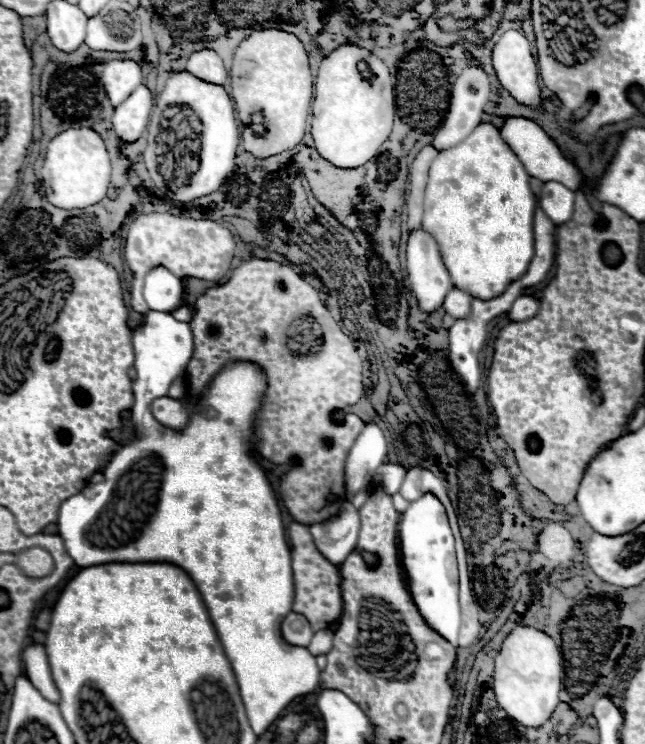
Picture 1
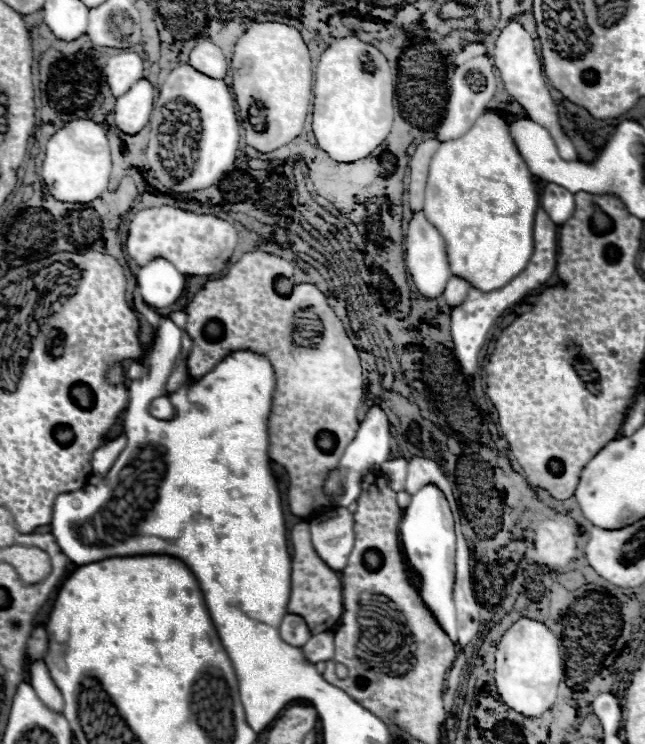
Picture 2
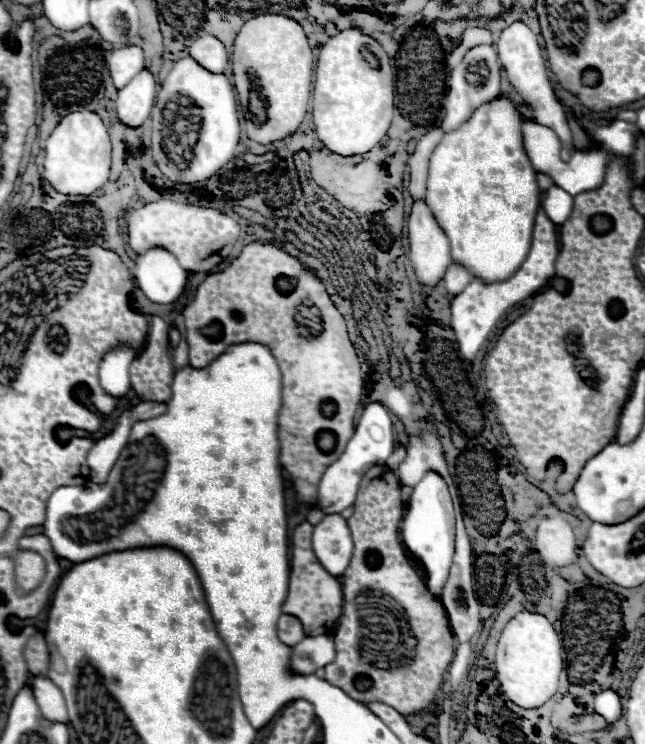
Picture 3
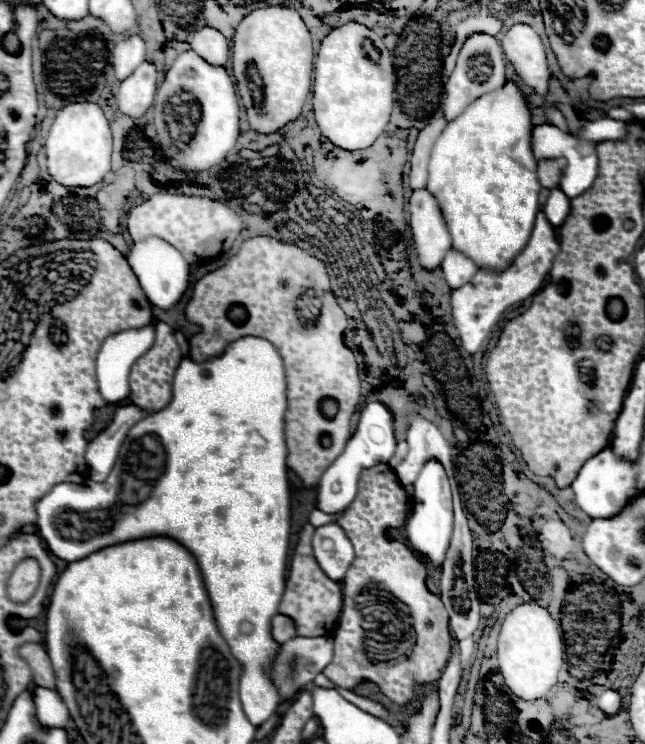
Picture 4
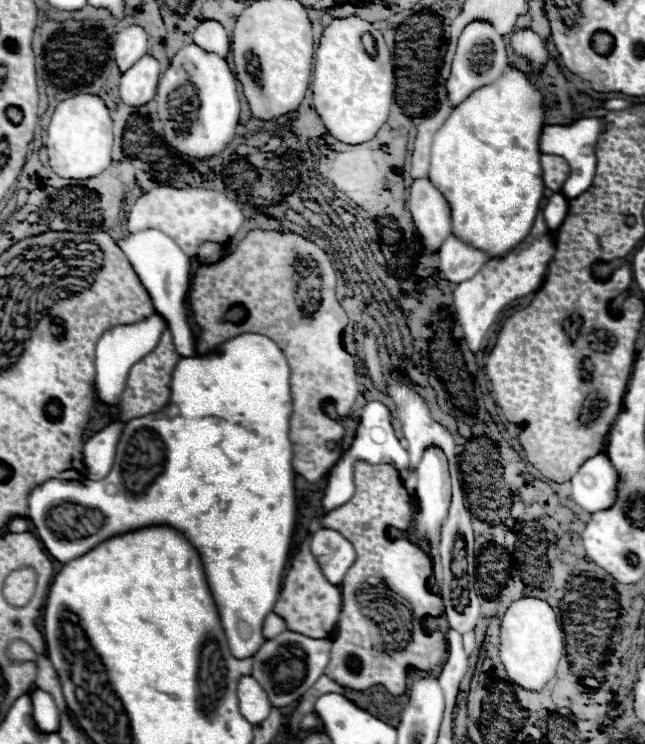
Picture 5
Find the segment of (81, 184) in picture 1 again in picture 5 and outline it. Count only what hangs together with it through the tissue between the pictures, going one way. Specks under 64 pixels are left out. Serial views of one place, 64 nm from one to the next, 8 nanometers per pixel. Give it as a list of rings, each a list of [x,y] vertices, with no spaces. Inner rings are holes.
[[[80,92],[60,102],[48,126],[46,148],[52,170],[64,178],[90,178],[108,168],[112,162],[112,118],[104,100],[100,96]]]

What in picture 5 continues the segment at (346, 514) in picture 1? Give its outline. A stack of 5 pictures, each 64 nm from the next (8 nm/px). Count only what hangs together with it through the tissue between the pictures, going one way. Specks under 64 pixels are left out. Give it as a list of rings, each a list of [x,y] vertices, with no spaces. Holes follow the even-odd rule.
[[[330,528],[318,530],[310,540],[310,548],[320,568],[326,570],[330,584],[340,584],[356,558],[352,544],[340,532]]]

